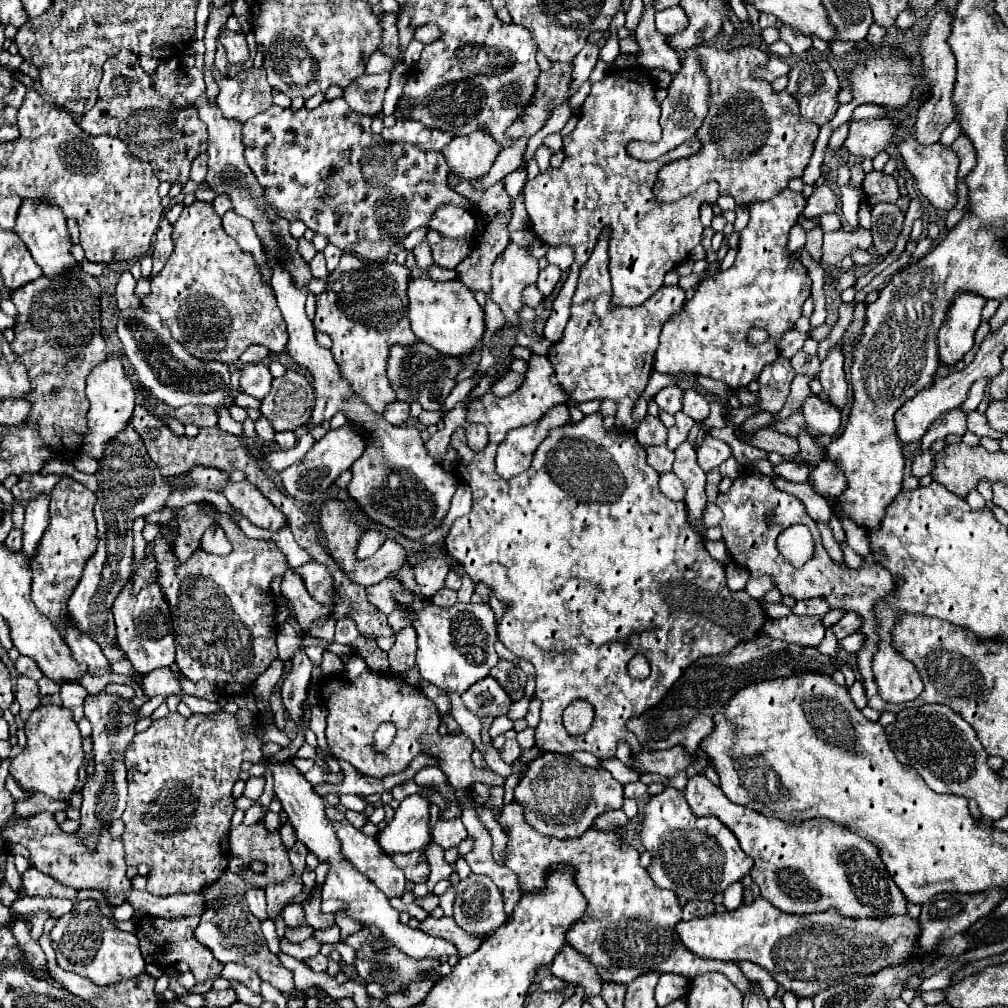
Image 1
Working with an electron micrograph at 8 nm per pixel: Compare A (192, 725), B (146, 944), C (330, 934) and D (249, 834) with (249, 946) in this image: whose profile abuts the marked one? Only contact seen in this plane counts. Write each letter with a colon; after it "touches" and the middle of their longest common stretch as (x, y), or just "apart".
A: touches (213, 882)
B: touches (205, 945)
C: apart
D: touches (243, 880)

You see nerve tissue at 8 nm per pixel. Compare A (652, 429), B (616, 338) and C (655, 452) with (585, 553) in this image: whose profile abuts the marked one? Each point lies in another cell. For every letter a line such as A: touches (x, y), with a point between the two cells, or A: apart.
A: touches (638, 441)
B: touches (550, 364)
C: touches (649, 464)

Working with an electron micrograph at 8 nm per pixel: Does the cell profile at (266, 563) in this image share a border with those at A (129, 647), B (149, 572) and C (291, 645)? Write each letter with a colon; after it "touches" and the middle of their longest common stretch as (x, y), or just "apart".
A: touches (171, 620)
B: touches (156, 560)
C: touches (276, 642)

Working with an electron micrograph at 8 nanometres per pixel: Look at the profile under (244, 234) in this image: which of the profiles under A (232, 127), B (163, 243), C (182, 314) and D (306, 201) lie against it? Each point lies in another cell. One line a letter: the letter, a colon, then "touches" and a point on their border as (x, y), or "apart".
A: touches (253, 227)
B: apart
C: touches (244, 250)
D: apart

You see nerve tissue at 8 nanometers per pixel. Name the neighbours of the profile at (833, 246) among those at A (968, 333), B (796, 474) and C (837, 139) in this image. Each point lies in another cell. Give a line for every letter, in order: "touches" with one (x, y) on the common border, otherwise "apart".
A: apart
B: apart
C: apart

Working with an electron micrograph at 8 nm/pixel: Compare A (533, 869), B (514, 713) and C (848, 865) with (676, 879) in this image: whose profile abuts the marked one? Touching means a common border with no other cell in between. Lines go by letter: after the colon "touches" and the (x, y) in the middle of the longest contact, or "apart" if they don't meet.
A: touches (658, 885)
B: apart
C: touches (726, 826)

